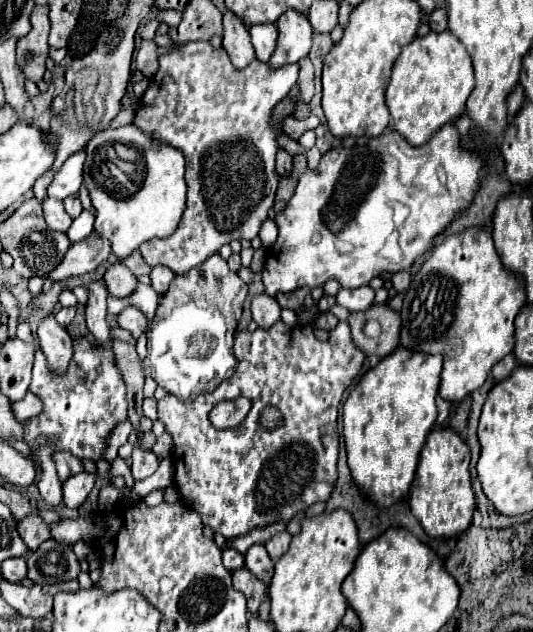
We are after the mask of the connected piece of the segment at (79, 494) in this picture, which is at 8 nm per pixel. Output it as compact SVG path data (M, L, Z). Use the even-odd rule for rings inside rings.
M78 473L68 477L68 481L64 483L64 505L70 509L78 509L86 497L90 495L92 487L94 487L94 475L92 473Z

